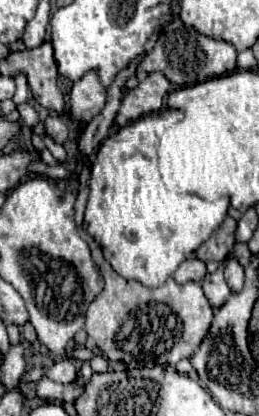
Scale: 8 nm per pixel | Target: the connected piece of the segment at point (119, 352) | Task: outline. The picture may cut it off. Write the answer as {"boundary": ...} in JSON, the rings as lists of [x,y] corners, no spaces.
{"boundary":[[[92,247],[92,259],[98,265],[102,277],[104,277],[104,289],[102,293],[92,301],[88,313],[86,313],[86,333],[94,339],[94,343],[102,349],[102,353],[112,359],[112,361],[138,361],[146,365],[168,365],[168,363],[178,363],[184,357],[192,357],[206,337],[212,321],[212,307],[208,305],[208,299],[204,297],[204,291],[200,283],[184,283],[178,285],[172,277],[156,289],[148,289],[138,281],[130,281],[120,277],[112,265],[104,259],[100,247]]]}

